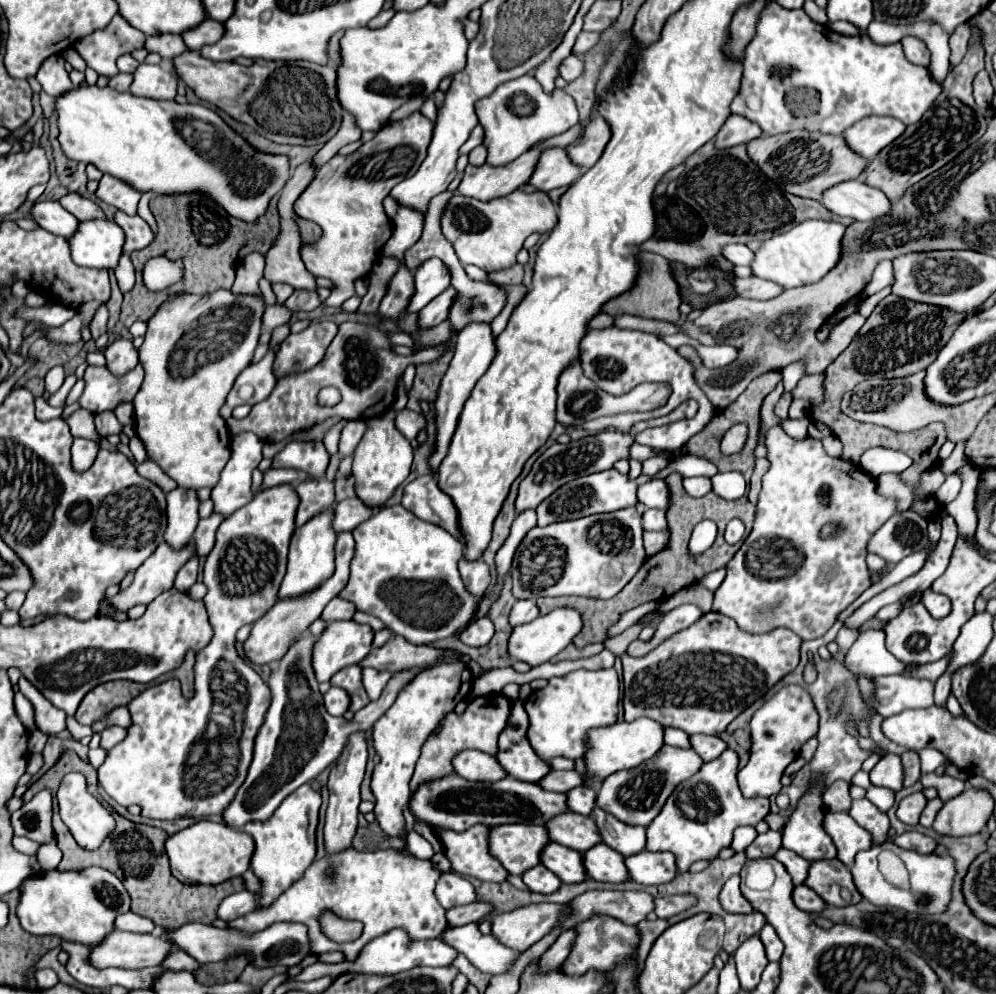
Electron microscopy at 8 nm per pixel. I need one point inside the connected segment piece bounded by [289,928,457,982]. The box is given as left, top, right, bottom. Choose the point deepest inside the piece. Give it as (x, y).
(393, 952)

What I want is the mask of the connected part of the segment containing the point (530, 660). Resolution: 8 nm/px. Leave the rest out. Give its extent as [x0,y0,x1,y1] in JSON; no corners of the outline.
[509,608,583,666]

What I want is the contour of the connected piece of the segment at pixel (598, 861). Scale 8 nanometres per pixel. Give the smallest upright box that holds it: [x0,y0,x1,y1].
[583,844,631,884]

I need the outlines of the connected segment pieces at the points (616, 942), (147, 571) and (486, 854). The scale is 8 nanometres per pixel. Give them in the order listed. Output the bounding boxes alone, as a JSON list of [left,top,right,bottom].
[[563,916,639,974],[109,540,197,612],[419,820,509,882]]

